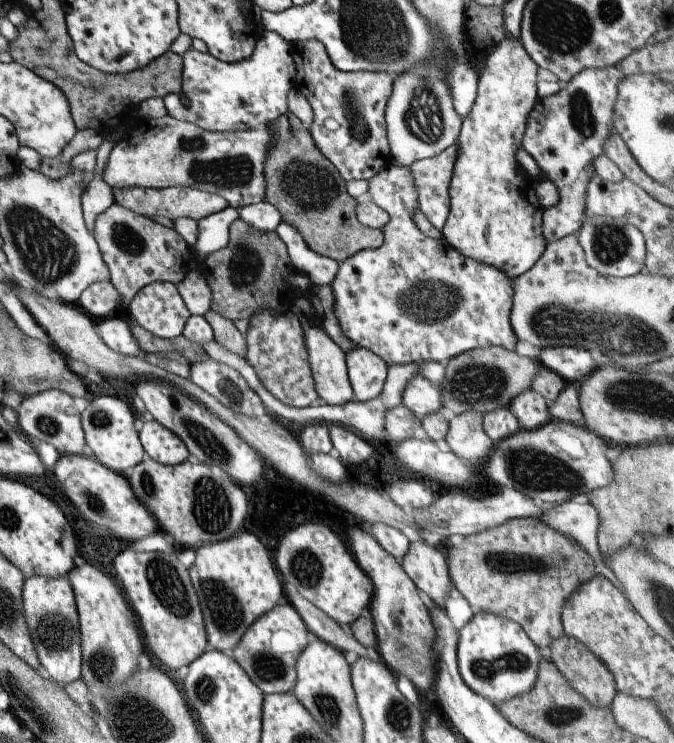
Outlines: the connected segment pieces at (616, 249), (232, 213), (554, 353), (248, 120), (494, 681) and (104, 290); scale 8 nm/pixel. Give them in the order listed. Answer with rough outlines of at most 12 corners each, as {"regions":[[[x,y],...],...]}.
{"regions":[[[589,214],[576,232],[590,268],[609,277],[640,273],[640,229]],[[224,210],[197,221],[193,249],[198,258],[228,244],[237,210]],[[541,348],[538,361],[567,384],[597,367],[587,349]],[[260,33],[227,63],[191,46],[167,114],[205,131],[264,128],[289,110],[289,42]],[[476,613],[457,665],[493,703],[531,690],[541,661],[517,622]],[[110,281],[93,282],[76,305],[95,321],[121,315]]]}

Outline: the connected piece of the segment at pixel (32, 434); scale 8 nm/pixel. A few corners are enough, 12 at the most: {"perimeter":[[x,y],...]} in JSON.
{"perimeter":[[58,389],[26,397],[16,410],[26,438],[62,455],[82,455],[81,412]]}

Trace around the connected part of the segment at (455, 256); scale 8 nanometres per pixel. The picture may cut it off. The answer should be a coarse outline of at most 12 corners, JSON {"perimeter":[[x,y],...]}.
{"perimeter":[[409,167],[368,192],[378,248],[329,283],[388,364],[515,351],[515,278],[416,226]]}

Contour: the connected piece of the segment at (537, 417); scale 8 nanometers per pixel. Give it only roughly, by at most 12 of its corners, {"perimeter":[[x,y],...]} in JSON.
{"perimeter":[[531,388],[513,398],[509,409],[520,429],[552,420],[545,398]]}

